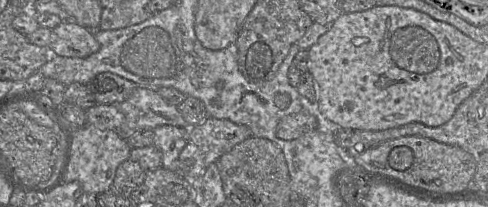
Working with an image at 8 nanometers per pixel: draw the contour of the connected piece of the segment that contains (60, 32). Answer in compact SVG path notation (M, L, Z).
M72 20L62 21L53 31L53 42L47 47L50 55L86 58L100 49L94 31Z

